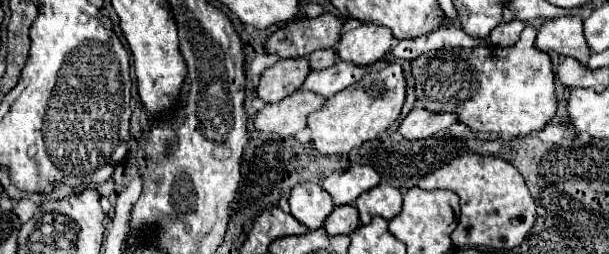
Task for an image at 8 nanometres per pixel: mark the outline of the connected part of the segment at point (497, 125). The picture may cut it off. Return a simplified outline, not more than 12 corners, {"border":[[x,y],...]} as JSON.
{"border":[[514,46],[412,60],[416,100],[474,132],[556,114],[550,56]]}

